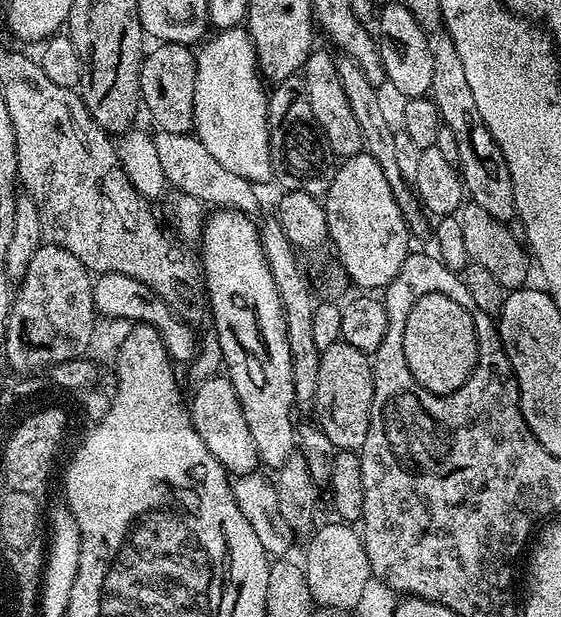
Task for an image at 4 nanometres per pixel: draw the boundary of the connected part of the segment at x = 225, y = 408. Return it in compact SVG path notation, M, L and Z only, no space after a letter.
M223 374L208 379L190 399L192 424L198 429L198 437L206 444L206 449L214 453L214 457L224 466L229 476L255 475L261 466L258 449L254 445L254 437L246 426L246 413L242 413L242 405L238 401L238 393L234 393L234 385Z

